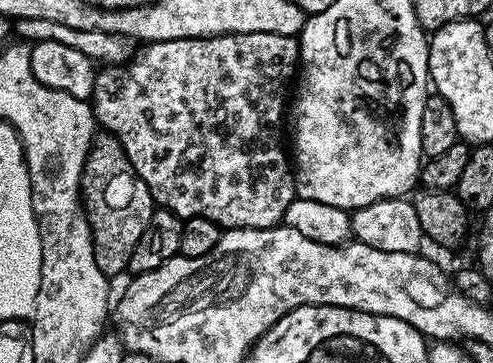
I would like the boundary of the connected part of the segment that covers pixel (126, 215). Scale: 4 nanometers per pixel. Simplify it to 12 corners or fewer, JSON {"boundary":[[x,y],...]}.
{"boundary":[[95,132],[82,208],[96,267],[125,274],[156,206],[120,139]]}

